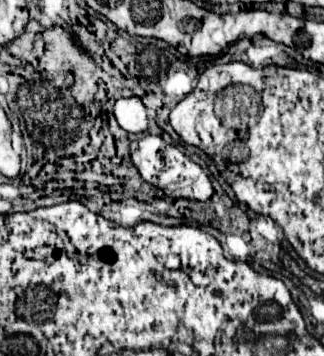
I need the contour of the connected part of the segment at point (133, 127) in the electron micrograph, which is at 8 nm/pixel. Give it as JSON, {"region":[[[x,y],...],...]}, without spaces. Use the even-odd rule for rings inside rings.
{"region":[[[130,96],[130,98],[120,98],[114,104],[114,116],[118,124],[132,134],[142,134],[148,130],[148,116],[146,116],[146,106],[142,104],[140,98]]]}

